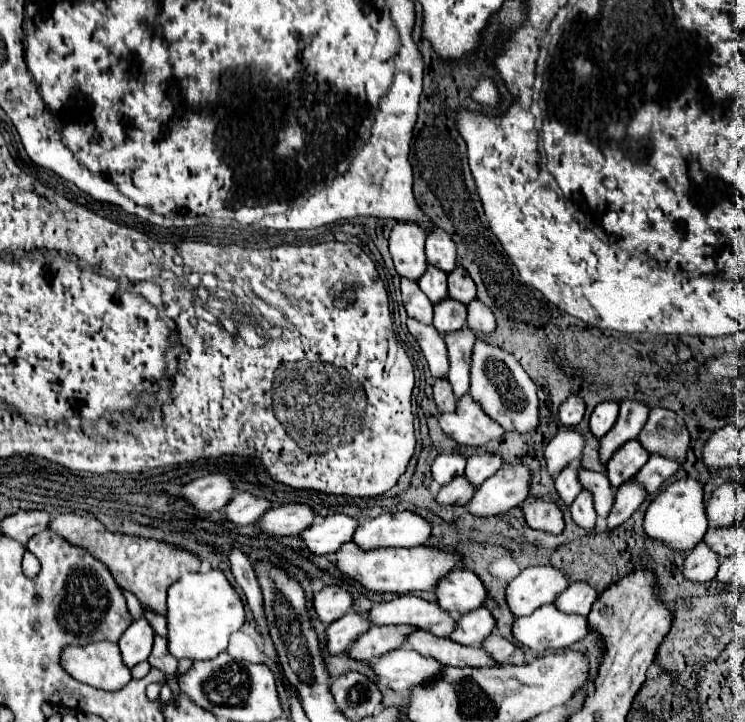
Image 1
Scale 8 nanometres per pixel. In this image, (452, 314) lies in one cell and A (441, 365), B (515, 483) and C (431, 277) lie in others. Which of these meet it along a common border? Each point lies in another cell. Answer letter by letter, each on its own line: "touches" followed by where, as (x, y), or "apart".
A: touches (436, 331)
B: apart
C: touches (440, 301)

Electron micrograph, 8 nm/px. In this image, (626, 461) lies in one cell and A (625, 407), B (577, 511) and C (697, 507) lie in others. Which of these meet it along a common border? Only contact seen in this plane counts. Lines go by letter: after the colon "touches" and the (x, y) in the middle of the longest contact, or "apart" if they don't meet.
A: touches (618, 449)
B: apart
C: apart

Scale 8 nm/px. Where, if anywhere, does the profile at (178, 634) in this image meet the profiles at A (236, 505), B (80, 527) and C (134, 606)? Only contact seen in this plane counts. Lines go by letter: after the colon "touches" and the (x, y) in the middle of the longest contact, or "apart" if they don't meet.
A: apart
B: touches (168, 589)
C: apart

